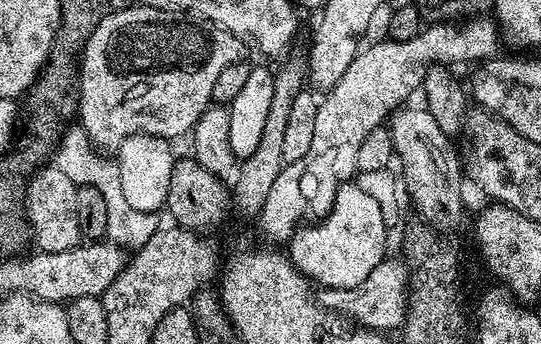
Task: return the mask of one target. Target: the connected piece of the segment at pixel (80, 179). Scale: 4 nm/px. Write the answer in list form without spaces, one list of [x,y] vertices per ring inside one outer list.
[[[81,126],[68,127],[60,137],[56,147],[53,162],[76,186],[93,185],[99,187],[101,194],[105,196],[105,203],[108,206],[108,228],[106,239],[117,244],[124,250],[138,250],[153,238],[153,234],[161,227],[160,218],[154,212],[145,210],[133,210],[125,198],[125,190],[121,190],[119,181],[119,169],[114,163],[103,160],[102,153],[93,151],[93,145],[88,134]]]

